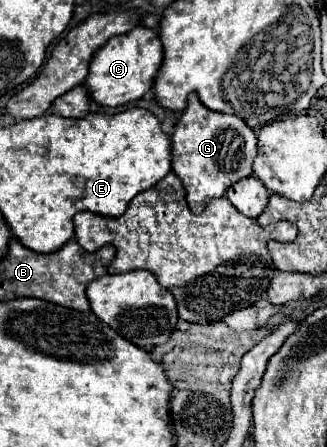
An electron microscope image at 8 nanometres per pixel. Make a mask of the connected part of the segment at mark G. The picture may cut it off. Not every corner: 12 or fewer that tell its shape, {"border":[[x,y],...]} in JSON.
{"border":[[195,93],[171,135],[191,211],[253,175],[257,135]]}

